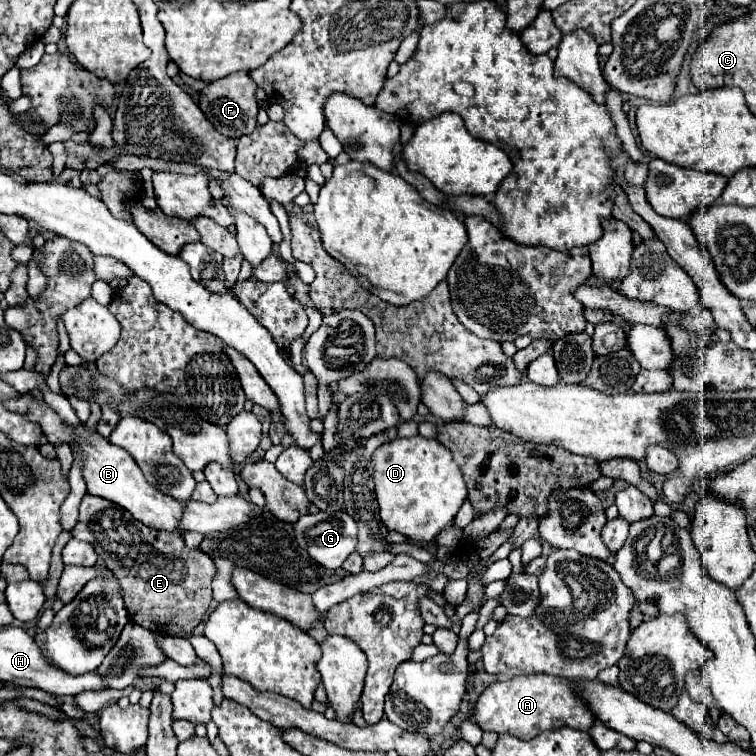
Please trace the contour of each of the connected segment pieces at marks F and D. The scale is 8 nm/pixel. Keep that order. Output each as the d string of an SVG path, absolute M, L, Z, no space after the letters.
M238 71L238 73L232 73L228 77L208 83L200 91L198 105L216 131L220 131L226 137L240 139L242 135L252 133L252 129L256 127L256 113L260 107L256 101L256 89L258 89L258 85L252 81L252 77L246 71Z
M422 435L412 439L396 437L374 451L372 465L380 519L388 529L402 533L408 539L432 543L434 537L454 521L468 497L468 487L460 467L454 463L450 449L438 439L426 439Z

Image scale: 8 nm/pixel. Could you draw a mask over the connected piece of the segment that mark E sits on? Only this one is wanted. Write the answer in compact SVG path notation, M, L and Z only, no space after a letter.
M84 495L72 533L80 541L88 541L114 573L122 589L124 607L134 623L164 635L176 629L188 629L192 633L202 621L212 601L210 583L216 567L206 553L188 549L182 535L150 529L126 509L94 495Z

